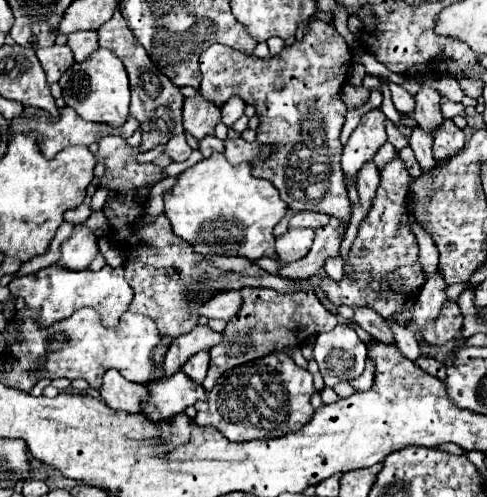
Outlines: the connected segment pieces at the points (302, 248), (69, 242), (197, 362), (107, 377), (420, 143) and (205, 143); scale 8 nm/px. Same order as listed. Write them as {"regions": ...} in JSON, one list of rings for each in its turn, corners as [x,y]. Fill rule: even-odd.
{"regions":[[[[287,230],[283,236],[277,238],[275,244],[275,252],[279,256],[281,262],[295,262],[307,256],[307,252],[311,250],[313,244],[313,230]]],[[[75,226],[73,234],[61,244],[61,264],[71,270],[85,270],[99,254],[97,236],[87,226]]],[[[197,352],[193,354],[185,366],[183,366],[183,372],[195,380],[195,382],[203,382],[205,380],[205,374],[207,374],[207,368],[209,368],[209,352]]],[[[112,368],[103,375],[101,396],[109,408],[123,412],[141,412],[141,406],[149,400],[149,390],[145,384],[125,380]]],[[[415,126],[411,140],[409,140],[409,146],[413,148],[415,158],[417,158],[423,172],[431,172],[437,166],[433,152],[431,152],[431,144],[433,144],[433,138],[427,136],[427,132],[423,132],[419,126]]],[[[205,136],[203,140],[199,140],[199,146],[197,146],[197,150],[205,158],[209,158],[213,152],[223,152],[223,148],[225,148],[225,142],[219,140],[217,136]]]]}

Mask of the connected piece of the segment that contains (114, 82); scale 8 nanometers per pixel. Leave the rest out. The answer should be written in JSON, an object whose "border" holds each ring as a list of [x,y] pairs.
{"border":[[[99,48],[85,62],[73,64],[59,80],[63,100],[87,122],[101,122],[113,128],[123,126],[129,116],[129,80],[123,64],[113,52]]]}

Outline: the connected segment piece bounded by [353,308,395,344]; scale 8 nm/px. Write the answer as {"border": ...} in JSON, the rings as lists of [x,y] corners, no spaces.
{"border":[[[355,308],[355,318],[353,318],[363,330],[367,330],[375,340],[383,344],[395,344],[395,336],[383,316],[379,316],[371,308]]]}

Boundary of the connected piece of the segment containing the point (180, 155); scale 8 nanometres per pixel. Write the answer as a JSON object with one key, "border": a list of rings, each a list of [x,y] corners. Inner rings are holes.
{"border":[[[173,136],[167,144],[165,144],[165,154],[171,158],[171,162],[185,162],[191,156],[191,146],[185,142],[185,136]]]}

